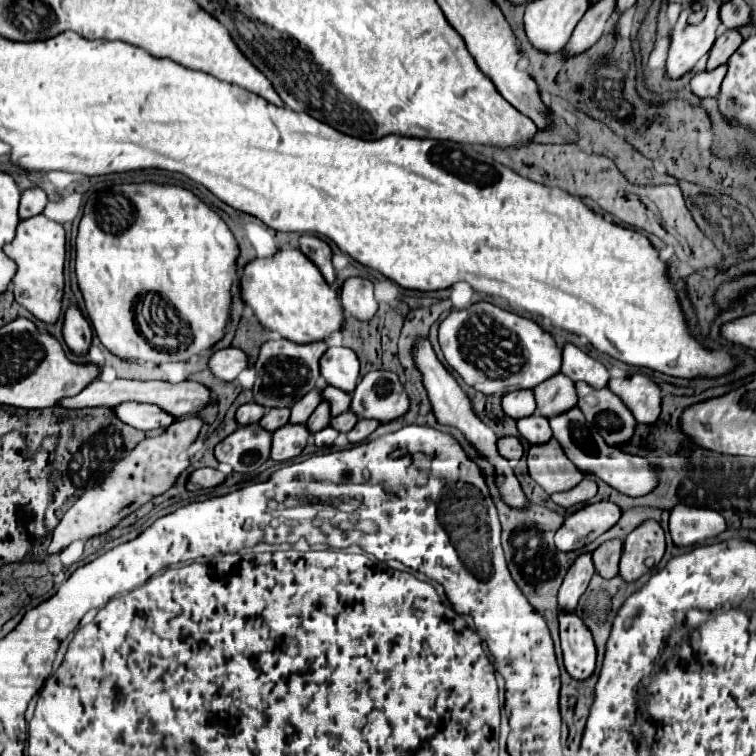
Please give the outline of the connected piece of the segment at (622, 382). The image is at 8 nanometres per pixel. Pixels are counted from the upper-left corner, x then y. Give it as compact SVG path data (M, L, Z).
M643 374L633 378L611 378L609 390L617 394L641 424L655 424L661 414L659 386Z

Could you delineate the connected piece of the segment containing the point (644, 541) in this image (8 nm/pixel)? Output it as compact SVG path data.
M645 520L625 538L619 574L627 582L633 582L651 570L651 566L647 566L647 558L653 558L657 564L663 554L665 554L665 532L661 524L655 520Z

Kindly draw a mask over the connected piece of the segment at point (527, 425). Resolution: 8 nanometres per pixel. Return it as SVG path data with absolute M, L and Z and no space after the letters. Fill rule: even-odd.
M527 416L517 420L519 434L529 442L529 444L545 444L551 440L551 428L549 420L543 416Z

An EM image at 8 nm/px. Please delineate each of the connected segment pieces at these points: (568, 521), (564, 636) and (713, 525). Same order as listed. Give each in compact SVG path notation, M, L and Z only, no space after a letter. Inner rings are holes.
M595 502L565 518L555 534L555 546L561 552L581 550L589 538L595 540L621 518L621 508L613 502Z
M559 610L559 632L567 672L575 680L589 678L595 670L595 658L597 658L597 650L589 628L575 612Z
M677 504L671 510L669 532L677 546L695 546L725 530L725 518L711 508L693 508Z

